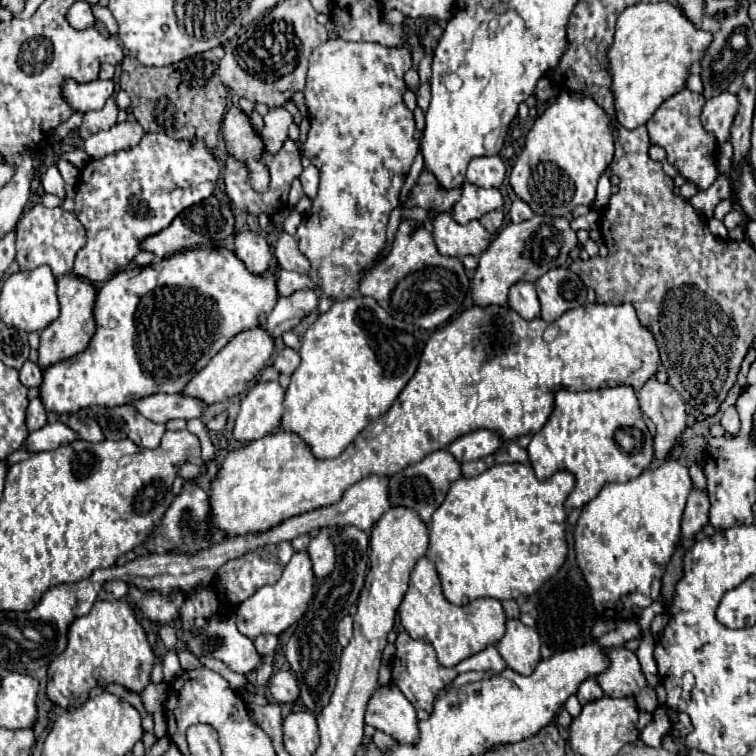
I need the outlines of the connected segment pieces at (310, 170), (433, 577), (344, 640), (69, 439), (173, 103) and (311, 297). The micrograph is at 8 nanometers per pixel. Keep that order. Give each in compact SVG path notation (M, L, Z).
M309 165L303 169L303 173L299 175L301 183L303 183L303 191L307 197L315 199L317 195L317 187L319 187L319 169L315 165Z
M421 557L411 571L409 589L399 605L401 625L413 639L427 641L435 647L437 659L443 667L455 667L459 661L483 651L487 645L497 645L505 631L505 613L497 599L475 599L467 605L453 605L445 599L435 565Z
M347 615L347 617L343 617L343 619L339 621L339 625L337 625L337 639L339 639L339 643L341 643L343 647L347 647L349 639L351 639L351 633L353 633L353 619Z
M47 423L41 429L29 433L25 441L25 449L31 453L51 451L63 443L73 443L75 439L77 439L75 431L71 431L65 423Z
M223 47L209 49L201 55L193 55L167 67L145 67L135 57L125 57L119 85L131 97L133 115L143 125L145 133L167 131L167 135L175 135L175 139L203 137L215 155L217 133L227 105L227 87L223 85L221 89L219 79L221 57Z
M313 287L295 291L289 297L281 297L265 323L267 331L273 337L279 337L281 333L297 327L305 315L309 315L311 311L317 309L315 299L319 299L319 295L317 295L317 289L313 289Z

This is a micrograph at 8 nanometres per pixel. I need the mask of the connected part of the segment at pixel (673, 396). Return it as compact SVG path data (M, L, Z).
M651 377L641 391L637 391L641 411L655 423L655 455L663 459L667 451L675 445L675 439L685 431L685 401L683 397L667 383L659 383Z

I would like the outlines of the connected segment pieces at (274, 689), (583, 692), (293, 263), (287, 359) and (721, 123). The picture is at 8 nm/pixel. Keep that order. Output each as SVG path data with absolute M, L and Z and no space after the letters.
M277 671L269 681L269 691L277 703L293 703L299 697L297 679L291 671Z
M587 679L587 681L583 681L581 685L579 685L579 689L577 689L577 697L579 697L579 703L581 705L585 705L585 703L589 703L589 701L595 701L595 699L601 699L605 693L603 693L603 689L599 687L599 683L597 683L597 679Z
M285 231L279 233L277 245L275 245L275 257L277 257L277 263L281 265L281 269L303 271L303 273L309 273L309 269L311 269L311 265L307 263L307 257L297 247L297 241Z
M285 347L279 355L277 355L277 359L273 361L273 369L277 371L277 373L285 373L285 375L291 375L297 367L299 367L299 353L295 351L295 349L291 349L291 347Z
M723 91L703 105L701 113L701 123L707 127L707 131L713 131L719 143L725 143L729 139L729 129L735 119L735 113L739 109L739 99L737 95Z

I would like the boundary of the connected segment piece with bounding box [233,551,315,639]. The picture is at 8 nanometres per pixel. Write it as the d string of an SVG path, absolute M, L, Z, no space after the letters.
M305 551L295 553L291 561L287 563L281 579L273 585L263 585L259 591L255 591L249 599L239 603L233 611L233 621L237 623L239 631L247 635L249 639L255 639L259 635L279 635L287 627L291 627L307 609L309 601L313 599L313 585L315 585L315 575L311 571L311 561Z

